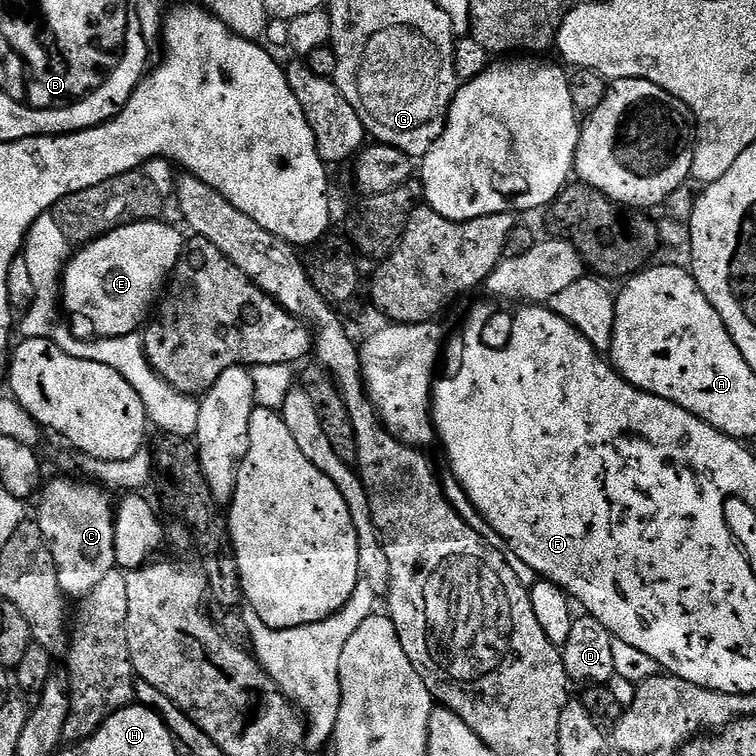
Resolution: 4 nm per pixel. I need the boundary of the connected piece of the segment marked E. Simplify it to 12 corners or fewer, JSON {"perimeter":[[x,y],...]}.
{"perimeter":[[160,220],[124,224],[65,264],[79,340],[130,336],[186,247]]}

